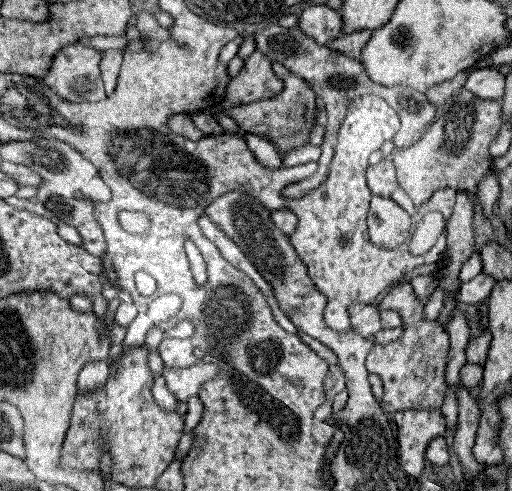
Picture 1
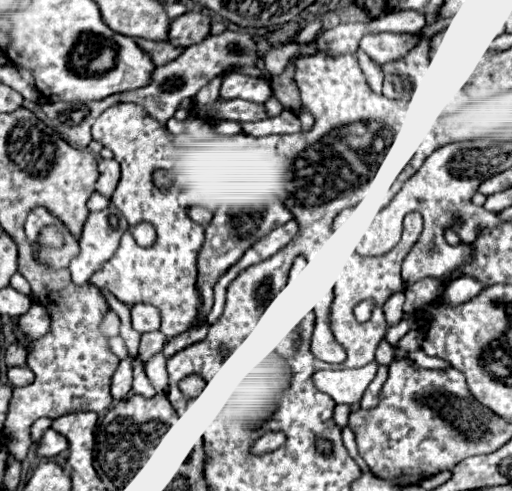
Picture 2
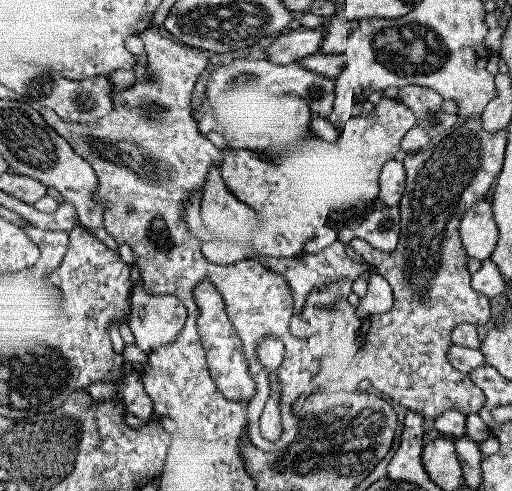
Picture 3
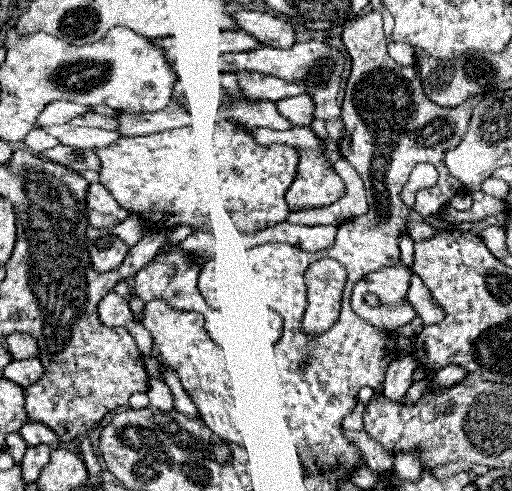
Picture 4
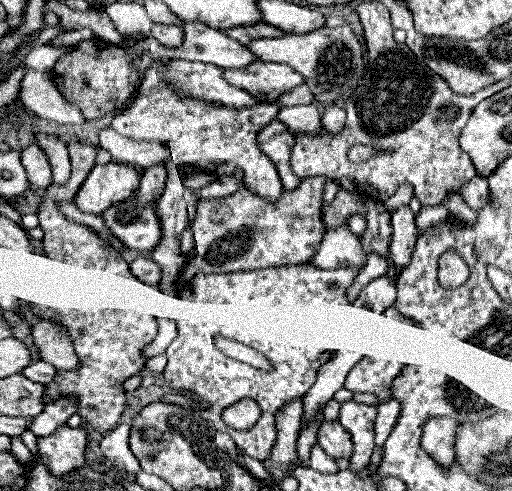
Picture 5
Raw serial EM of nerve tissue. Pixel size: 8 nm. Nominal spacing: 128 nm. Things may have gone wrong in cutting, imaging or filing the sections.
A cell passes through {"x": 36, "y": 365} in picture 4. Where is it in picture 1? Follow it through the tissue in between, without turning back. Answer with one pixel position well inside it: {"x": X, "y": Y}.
{"x": 471, "y": 377}

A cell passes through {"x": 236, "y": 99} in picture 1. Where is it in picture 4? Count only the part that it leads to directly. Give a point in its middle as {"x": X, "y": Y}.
{"x": 266, "y": 88}

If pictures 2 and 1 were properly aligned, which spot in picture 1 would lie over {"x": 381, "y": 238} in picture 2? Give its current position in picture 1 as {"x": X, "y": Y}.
{"x": 127, "y": 223}

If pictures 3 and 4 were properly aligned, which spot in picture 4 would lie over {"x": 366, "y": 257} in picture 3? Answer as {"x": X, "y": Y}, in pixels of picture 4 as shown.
{"x": 126, "y": 274}

